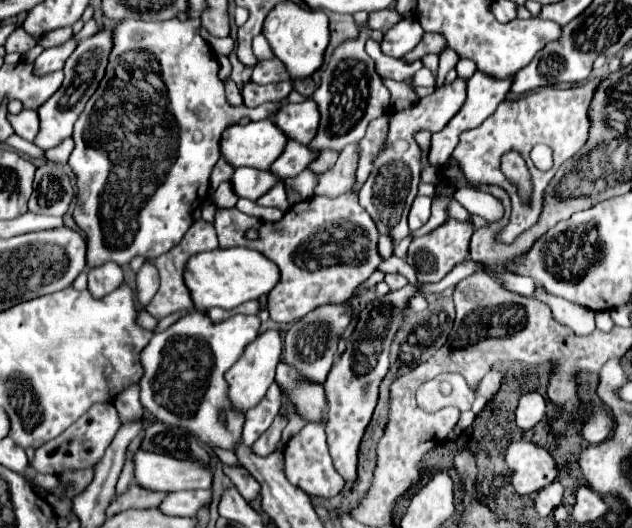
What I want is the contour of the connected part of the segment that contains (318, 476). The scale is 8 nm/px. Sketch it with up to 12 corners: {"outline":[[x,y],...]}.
{"outline":[[326,420],[310,422],[284,448],[286,478],[306,494],[334,498]]}

